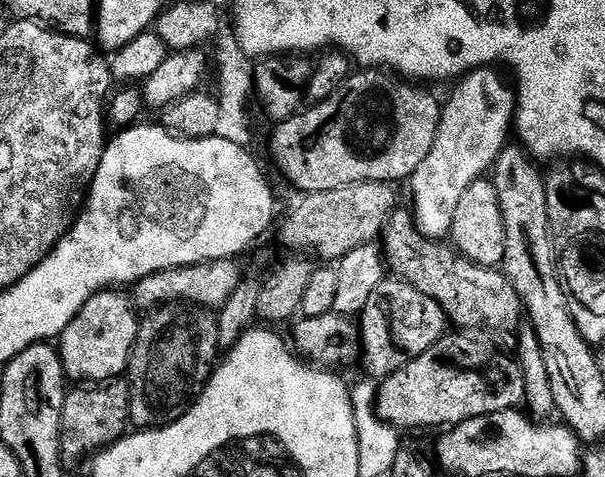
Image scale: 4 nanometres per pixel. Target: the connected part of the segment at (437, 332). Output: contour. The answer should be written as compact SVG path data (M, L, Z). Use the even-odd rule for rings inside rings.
M387 277L368 297L360 316L362 332L363 367L374 381L386 379L396 369L408 365L416 357L428 353L448 331L448 315L438 299L427 299L423 291L418 291L410 283L397 277Z

